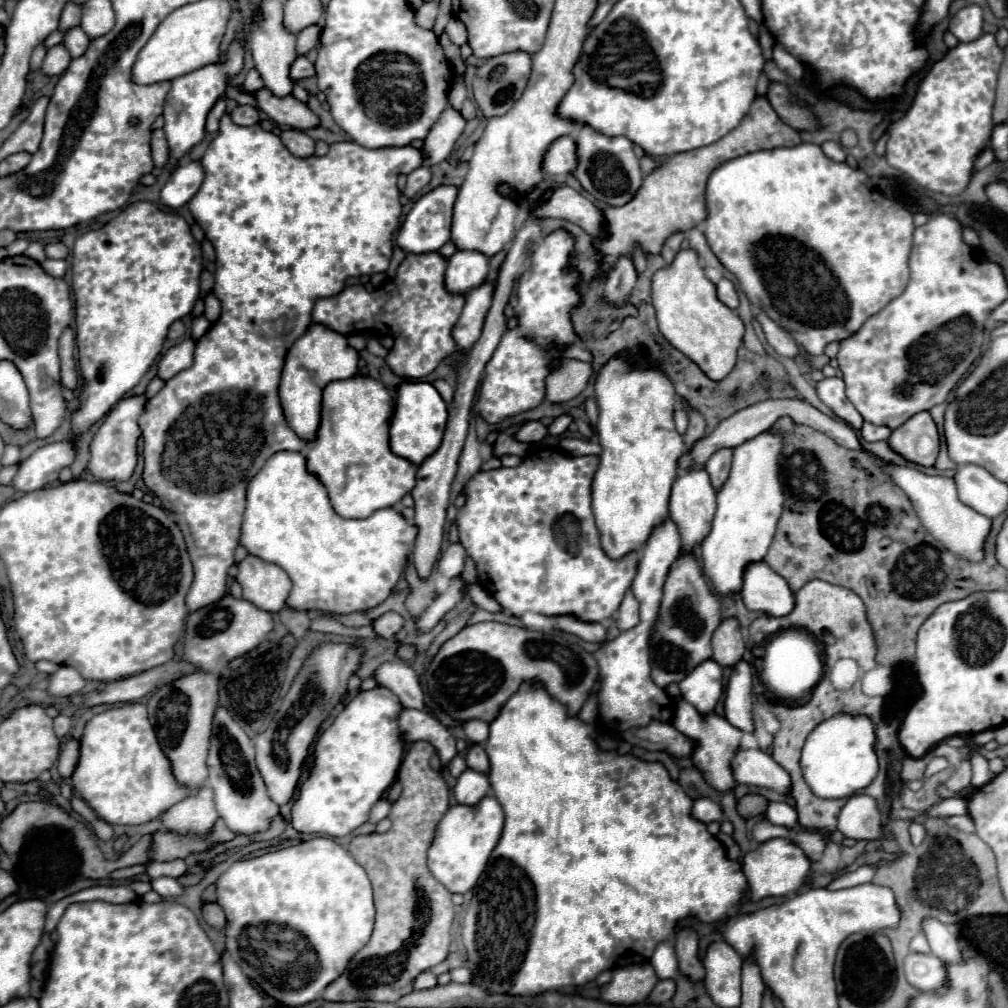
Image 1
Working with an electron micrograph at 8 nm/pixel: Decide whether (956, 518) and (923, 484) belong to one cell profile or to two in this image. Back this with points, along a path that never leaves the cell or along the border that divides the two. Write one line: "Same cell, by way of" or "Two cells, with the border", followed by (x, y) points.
Same cell, by way of (937, 503)

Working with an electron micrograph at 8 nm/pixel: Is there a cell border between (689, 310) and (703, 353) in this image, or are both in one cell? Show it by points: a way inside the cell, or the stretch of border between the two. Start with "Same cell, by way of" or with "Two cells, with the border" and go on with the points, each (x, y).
Same cell, by way of (685, 334)

